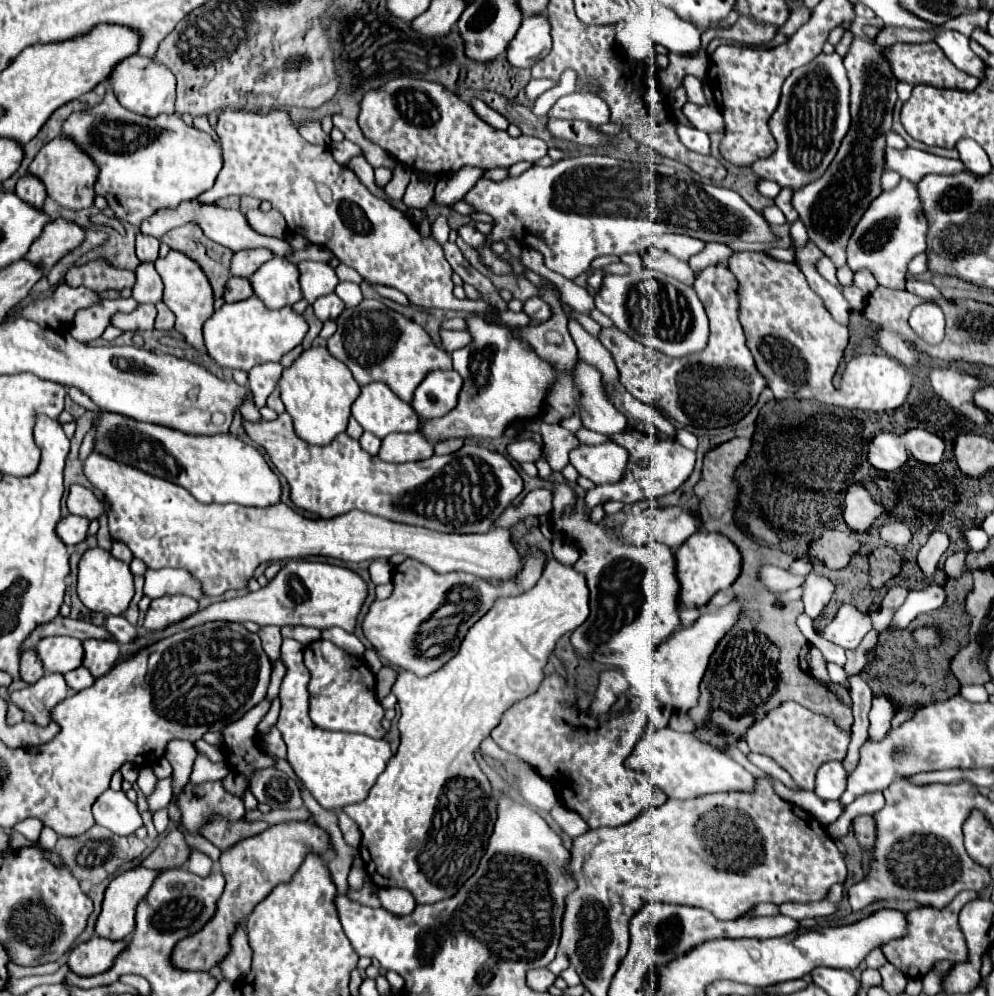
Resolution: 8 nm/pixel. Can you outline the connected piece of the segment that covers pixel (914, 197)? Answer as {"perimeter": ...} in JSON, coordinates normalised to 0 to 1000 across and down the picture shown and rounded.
{"perimeter":[[[907,179],[901,189],[887,193],[873,207],[873,211],[869,213],[869,217],[861,225],[861,229],[859,229],[857,237],[855,237],[855,243],[853,243],[853,267],[857,269],[857,273],[863,273],[867,269],[875,271],[885,287],[891,287],[891,289],[897,289],[897,291],[909,291],[911,289],[913,265],[915,265],[915,261],[920,257],[924,257],[930,251],[932,251],[932,219],[928,219],[922,185]]]}

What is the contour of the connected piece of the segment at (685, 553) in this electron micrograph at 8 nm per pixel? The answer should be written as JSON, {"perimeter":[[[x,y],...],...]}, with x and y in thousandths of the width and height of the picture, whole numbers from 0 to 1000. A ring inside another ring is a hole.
{"perimeter":[[[702,534],[696,536],[680,554],[680,578],[684,584],[684,612],[704,610],[710,612],[714,600],[736,588],[744,576],[744,556],[736,544],[730,544],[726,536]]]}

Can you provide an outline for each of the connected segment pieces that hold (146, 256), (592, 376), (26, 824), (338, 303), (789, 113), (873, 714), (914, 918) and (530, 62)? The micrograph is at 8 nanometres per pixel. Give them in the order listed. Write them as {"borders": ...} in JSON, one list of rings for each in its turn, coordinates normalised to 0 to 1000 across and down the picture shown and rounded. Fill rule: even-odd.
{"borders":[[[[137,237],[137,257],[141,263],[157,263],[159,261],[159,249],[161,243],[151,237]]],[[[584,363],[577,371],[577,380],[584,392],[581,416],[588,424],[588,430],[604,436],[626,434],[632,428],[632,420],[624,412],[620,412],[620,408],[610,398],[604,384],[604,373],[598,367]]],[[[28,821],[28,823],[22,823],[22,827],[14,829],[14,833],[16,833],[16,835],[20,835],[22,839],[26,839],[28,843],[36,845],[36,843],[38,843],[38,839],[40,839],[42,829],[44,829],[42,825],[36,825],[34,821]]],[[[334,293],[334,295],[328,295],[328,297],[322,297],[318,303],[316,303],[316,315],[328,323],[330,319],[340,319],[340,315],[346,311],[346,303]]],[[[823,54],[815,64],[801,68],[787,86],[787,98],[775,118],[775,133],[783,149],[773,159],[757,163],[753,169],[763,177],[781,181],[787,189],[805,191],[823,181],[843,153],[847,139],[855,129],[853,110],[855,84],[847,66],[847,56]]],[[[879,699],[877,713],[875,713],[875,731],[873,731],[877,745],[885,745],[891,739],[897,719],[899,713],[895,713],[895,705],[891,705],[891,701],[887,699]]],[[[968,896],[956,906],[956,910],[950,910],[948,914],[928,910],[928,912],[911,916],[911,920],[915,920],[915,938],[903,946],[893,946],[887,952],[891,964],[897,970],[903,970],[903,974],[915,982],[930,982],[948,964],[956,964],[956,966],[972,964],[974,954],[970,940],[967,934],[964,934],[964,916],[972,906],[976,906],[980,902],[982,902],[982,896]]],[[[529,16],[517,40],[511,44],[509,58],[517,68],[533,68],[537,66],[537,62],[545,60],[553,52],[553,46],[555,38],[549,16]]]]}

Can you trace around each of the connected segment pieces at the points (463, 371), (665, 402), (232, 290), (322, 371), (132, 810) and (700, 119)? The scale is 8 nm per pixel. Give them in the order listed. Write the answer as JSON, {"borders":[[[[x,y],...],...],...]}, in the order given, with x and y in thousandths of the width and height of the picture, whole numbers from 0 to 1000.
{"borders":[[[[477,317],[471,321],[471,333],[477,339],[475,345],[455,353],[457,371],[467,382],[459,410],[445,420],[427,422],[423,428],[423,434],[433,444],[453,440],[501,440],[515,424],[541,418],[557,384],[557,369],[543,361],[535,349],[519,341],[513,329],[491,325],[485,317]]],[[[714,265],[710,271],[704,273],[704,277],[700,277],[698,291],[700,291],[702,299],[706,301],[710,315],[714,319],[714,339],[712,339],[710,351],[706,351],[702,355],[694,355],[690,359],[672,359],[670,355],[636,341],[634,337],[630,337],[626,331],[622,331],[618,327],[606,329],[604,343],[616,355],[616,359],[622,367],[622,373],[626,378],[626,382],[624,382],[626,388],[638,400],[664,412],[668,418],[676,420],[678,424],[684,424],[686,428],[726,430],[726,428],[740,426],[744,420],[748,420],[755,414],[755,410],[763,404],[765,394],[771,390],[771,382],[759,365],[759,359],[751,345],[748,329],[742,323],[742,303],[744,303],[742,301],[742,283],[740,283],[740,279],[736,279],[734,269],[730,265]]],[[[231,279],[225,287],[225,303],[239,303],[254,297],[249,279]]],[[[314,347],[306,351],[292,369],[284,373],[280,382],[280,390],[284,396],[284,404],[290,416],[296,420],[296,432],[302,440],[312,446],[328,448],[336,442],[338,436],[346,434],[350,428],[352,408],[356,400],[360,400],[360,384],[356,382],[354,373],[344,365],[340,359],[332,357],[326,347]]],[[[109,791],[105,797],[99,799],[99,803],[93,809],[93,817],[97,827],[107,829],[115,837],[129,839],[135,837],[143,829],[141,815],[135,805],[131,805],[125,797],[125,793],[113,793]]],[[[690,102],[686,112],[696,122],[696,127],[702,131],[708,131],[712,135],[716,135],[716,133],[728,135],[730,133],[730,124],[728,124],[728,118],[726,118],[726,112],[722,110],[722,106],[714,106],[714,104],[702,106],[702,104]]]]}

